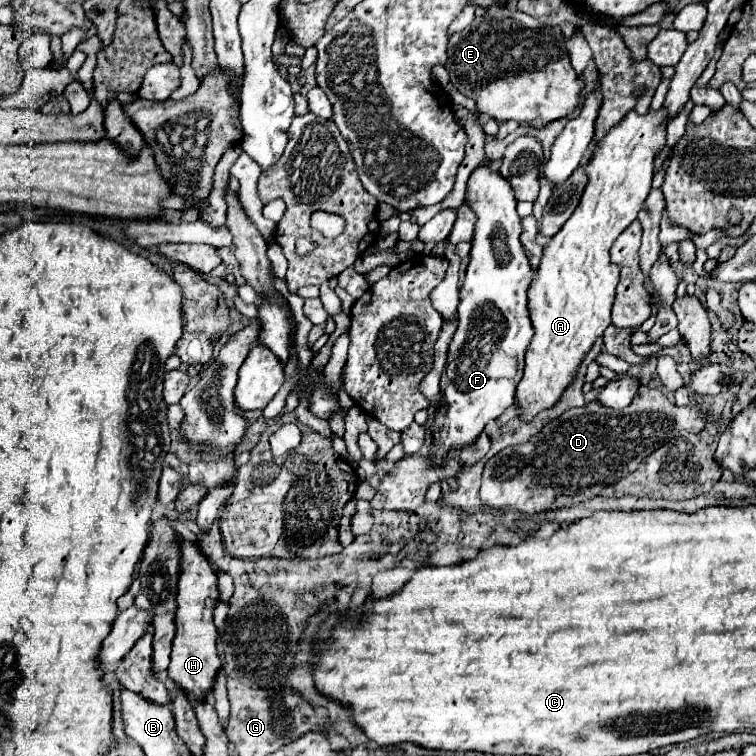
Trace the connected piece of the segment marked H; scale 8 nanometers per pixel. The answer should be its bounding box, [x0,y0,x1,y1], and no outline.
[168,540,222,700]

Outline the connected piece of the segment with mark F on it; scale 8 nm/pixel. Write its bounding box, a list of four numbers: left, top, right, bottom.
[432,166,534,462]

